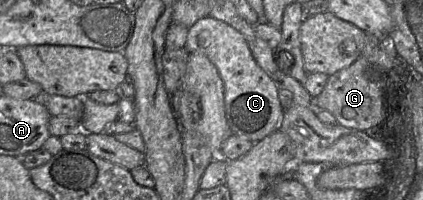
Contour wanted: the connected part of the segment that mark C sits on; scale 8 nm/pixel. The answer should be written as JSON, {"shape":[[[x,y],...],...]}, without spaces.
{"shape":[[[210,16],[188,29],[185,49],[205,55],[217,68],[224,83],[224,106],[231,134],[254,143],[280,129],[284,111],[274,81],[257,64],[244,36],[229,24]]]}

